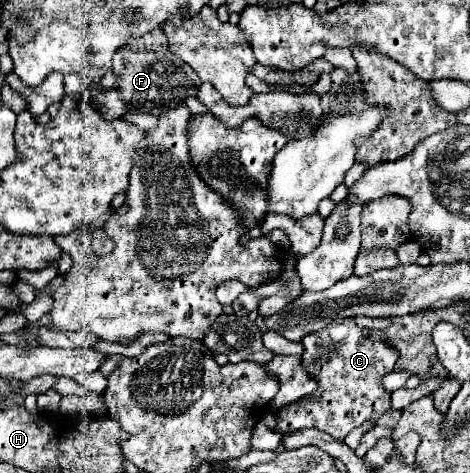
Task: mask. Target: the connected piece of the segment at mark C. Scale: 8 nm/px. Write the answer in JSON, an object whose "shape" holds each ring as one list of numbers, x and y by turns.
{"shape":[[350,318,328,324,322,328,322,332,304,336,302,344,306,346,302,354,302,366,310,376,316,378,318,390,286,408,280,408,276,430,286,434,290,430,316,428,334,436,336,440,344,440,354,428,368,420,376,422,386,410,390,410,390,392,384,390,382,378,394,370,398,360,396,348,378,340,370,340,366,328,356,326]]}

